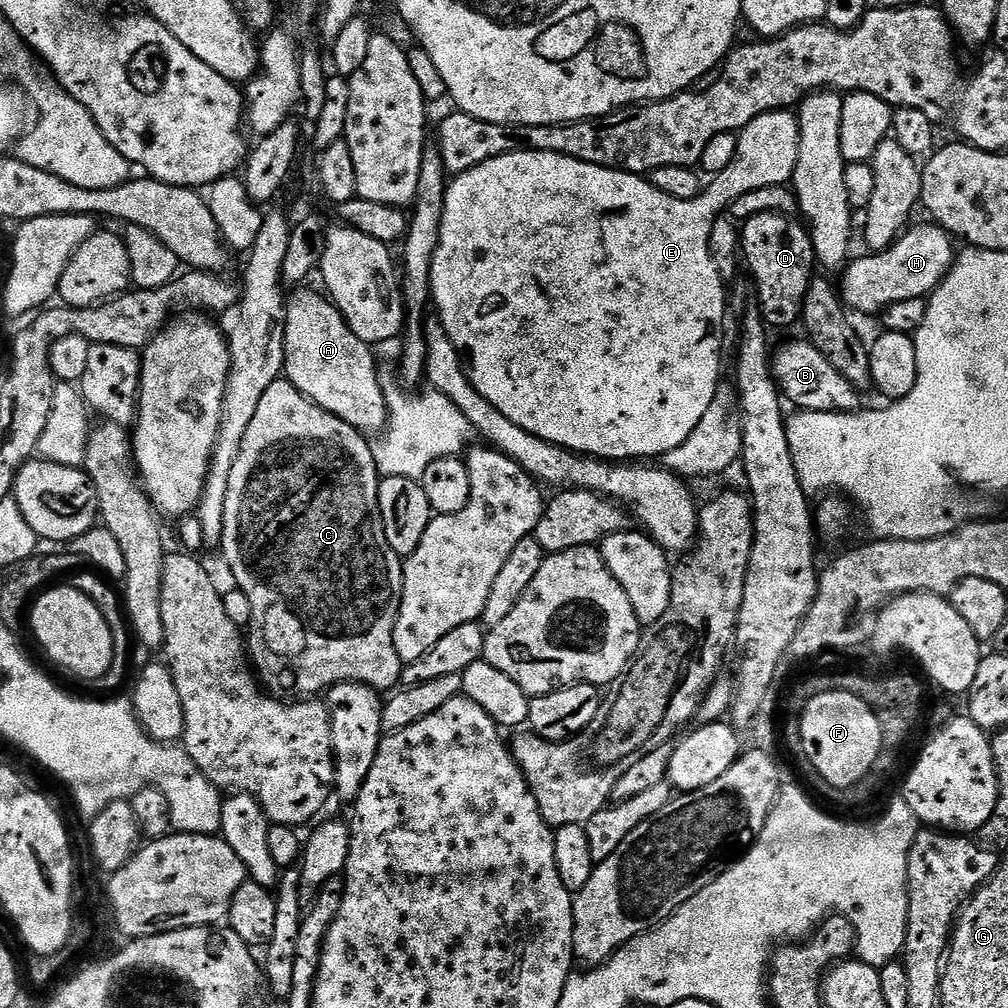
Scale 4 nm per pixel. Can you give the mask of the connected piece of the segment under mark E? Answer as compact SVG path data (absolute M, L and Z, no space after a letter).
M781 110L755 116L746 127L740 129L736 141L738 142L738 150L734 150L734 158L730 161L730 166L726 166L726 170L722 170L717 176L711 177L700 196L693 200L670 198L670 194L662 194L662 190L658 190L643 175L635 172L622 172L619 168L603 168L597 164L587 164L581 160L553 152L530 151L502 154L498 158L490 158L486 162L466 170L461 176L451 177L444 199L444 209L442 210L442 230L438 238L438 250L434 250L434 262L430 270L432 304L434 308L440 311L438 313L440 324L446 330L450 342L454 342L454 346L464 362L464 369L468 371L468 380L474 386L474 390L478 390L478 394L482 394L482 398L486 398L486 402L490 402L490 406L502 410L502 414L506 414L506 418L510 418L510 422L514 422L514 426L522 426L522 430L526 430L546 442L557 444L559 448L566 448L569 452L609 462L640 462L643 461L640 460L643 456L663 458L670 450L682 446L682 442L686 442L686 438L690 438L690 434L694 434L694 426L698 426L698 422L702 422L706 410L710 410L710 402L714 402L716 393L721 387L720 339L724 336L724 308L726 312L724 288L726 288L726 282L718 274L718 270L714 266L714 258L710 254L710 230L714 226L714 222L721 219L722 214L731 209L734 201L742 198L742 194L750 194L750 190L762 190L770 186L784 186L791 181L794 170L798 166L798 150L800 149L800 121L797 113L792 110Z

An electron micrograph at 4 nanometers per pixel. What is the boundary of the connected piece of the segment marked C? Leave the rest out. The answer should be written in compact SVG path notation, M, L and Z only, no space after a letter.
M285 378L276 380L274 386L270 386L270 390L262 394L262 402L258 402L258 410L250 427L246 429L246 438L242 438L242 450L238 450L234 470L230 470L230 490L226 490L226 518L220 548L233 578L236 579L235 587L244 592L246 598L250 598L252 667L261 685L277 698L312 698L320 694L316 692L331 690L337 684L364 684L367 688L375 688L377 692L384 694L400 684L402 661L398 658L398 650L394 650L394 626L402 602L404 565L402 557L390 550L390 542L386 542L378 498L381 479L372 453L372 444L363 432L316 405Z

